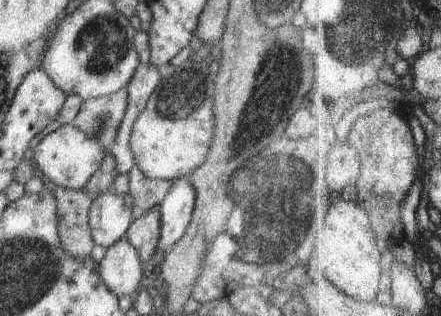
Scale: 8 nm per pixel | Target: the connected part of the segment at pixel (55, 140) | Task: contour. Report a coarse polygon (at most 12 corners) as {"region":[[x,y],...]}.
{"region":[[71,124],[34,149],[32,163],[48,182],[86,188],[107,151]]}

